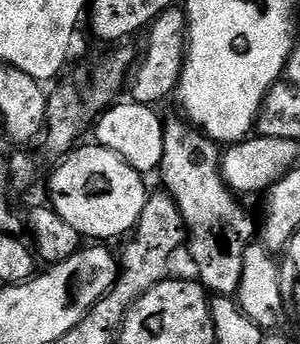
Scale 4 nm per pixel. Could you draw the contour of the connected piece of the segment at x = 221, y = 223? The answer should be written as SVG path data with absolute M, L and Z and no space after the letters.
M184 119L164 121L165 133L163 134L163 156L159 177L163 183L164 191L179 206L179 214L183 216L187 233L187 249L193 264L197 267L196 279L204 284L210 293L219 296L236 297L239 282L243 280L243 258L245 251L255 236L255 220L248 216L237 205L238 197L225 185L221 177L221 153L217 141L205 135L200 128L193 127Z

